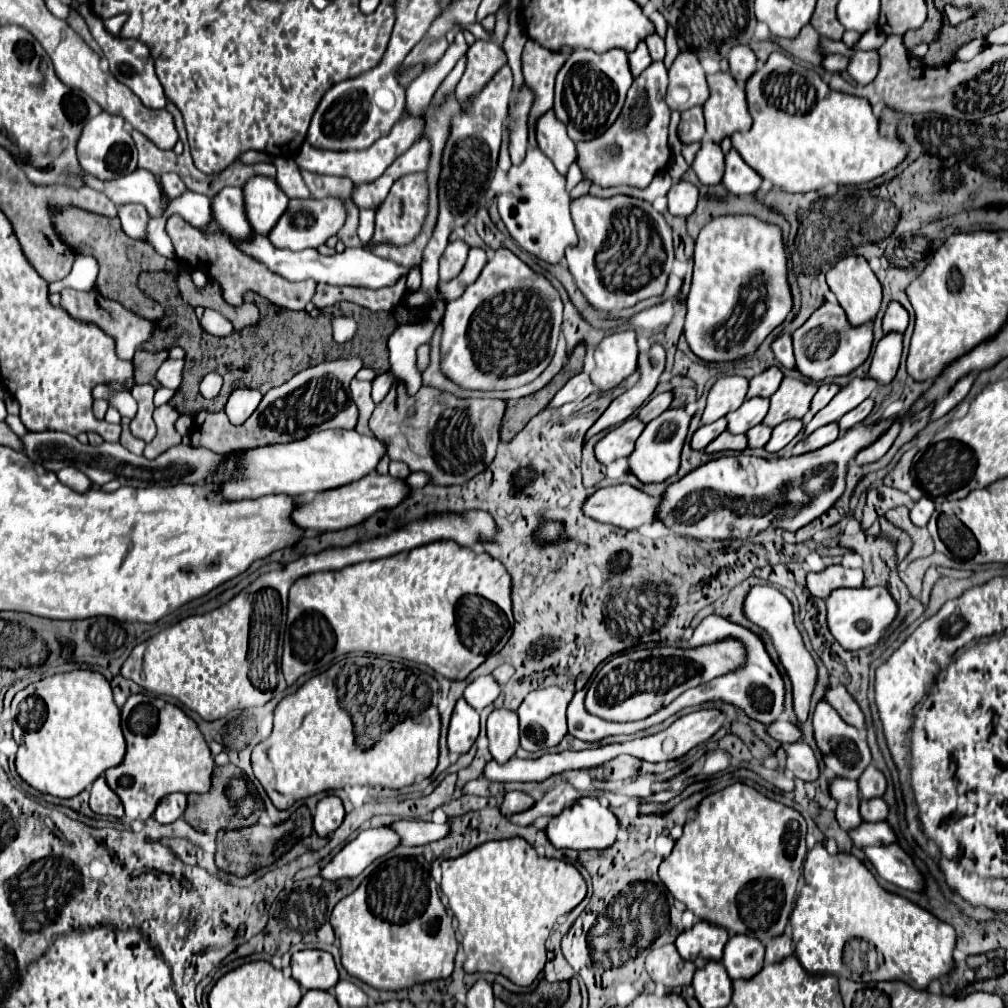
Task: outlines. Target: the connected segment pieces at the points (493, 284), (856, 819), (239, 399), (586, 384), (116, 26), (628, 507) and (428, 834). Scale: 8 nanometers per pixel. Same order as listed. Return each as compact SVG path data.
M499 248L487 262L477 282L467 286L463 296L447 302L443 316L443 340L441 340L441 368L443 372L463 388L471 390L509 390L519 388L535 380L551 362L557 336L561 330L563 302L551 282L533 272L511 250Z
M835 778L831 782L829 790L831 790L831 796L839 802L839 806L835 810L839 826L847 832L861 826L863 818L861 818L861 812L859 812L861 796L859 796L857 782L847 782L845 778Z
M249 388L235 390L225 406L225 414L233 424L243 424L257 410L261 398L263 396L259 390L249 390Z
M581 372L581 374L573 376L573 378L553 396L553 400L549 402L547 408L559 408L559 406L563 406L563 404L567 404L567 402L581 402L581 400L585 400L593 390L595 390L595 386L593 386L593 382L589 380L589 374Z
M119 14L117 16L114 16L112 18L104 20L104 25L107 26L107 30L111 30L111 34L119 34L121 32L121 28L123 28L123 24L128 19L127 14Z
M617 484L599 488L583 502L583 514L619 528L639 528L641 524L655 522L655 506L659 498L653 498L631 484Z
M397 820L387 828L399 834L401 846L423 846L447 836L447 830L449 830L447 824L433 824L433 822L421 822L421 820Z

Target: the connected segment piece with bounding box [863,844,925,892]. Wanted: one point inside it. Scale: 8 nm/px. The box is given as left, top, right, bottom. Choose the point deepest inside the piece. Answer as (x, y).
(892, 863)

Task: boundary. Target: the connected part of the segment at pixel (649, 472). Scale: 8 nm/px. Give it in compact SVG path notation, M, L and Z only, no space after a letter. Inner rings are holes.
M671 408L671 410L663 412L663 416L651 420L645 426L643 434L637 438L633 454L629 456L631 472L643 484L663 482L663 480L671 478L673 474L677 474L677 470L679 470L679 458L681 458L681 448L685 444L687 432L689 432L689 422L691 422L691 416L683 408Z

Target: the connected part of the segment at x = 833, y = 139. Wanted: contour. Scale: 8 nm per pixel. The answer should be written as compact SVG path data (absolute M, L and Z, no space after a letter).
M773 52L767 62L753 72L747 80L745 92L753 126L749 132L737 132L731 136L733 148L753 170L761 174L761 178L771 180L773 186L779 186L785 192L811 192L827 184L863 184L883 176L905 158L907 148L899 138L885 140L879 136L879 120L865 98L833 92L815 70L795 64L781 52Z

